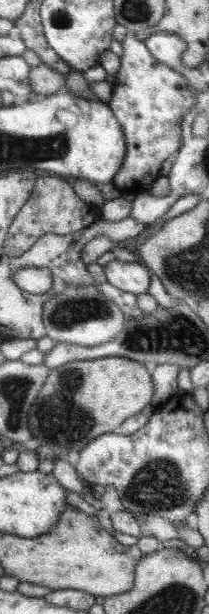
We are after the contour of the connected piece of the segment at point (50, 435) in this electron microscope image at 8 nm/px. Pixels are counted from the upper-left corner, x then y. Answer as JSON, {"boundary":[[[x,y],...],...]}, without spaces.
{"boundary":[[[101,357],[95,360],[71,361],[50,369],[27,411],[27,424],[31,435],[42,447],[42,454],[50,457],[66,457],[70,450],[79,451],[91,439],[119,429],[124,419],[131,419],[151,401],[153,382],[146,364],[123,357]]]}

